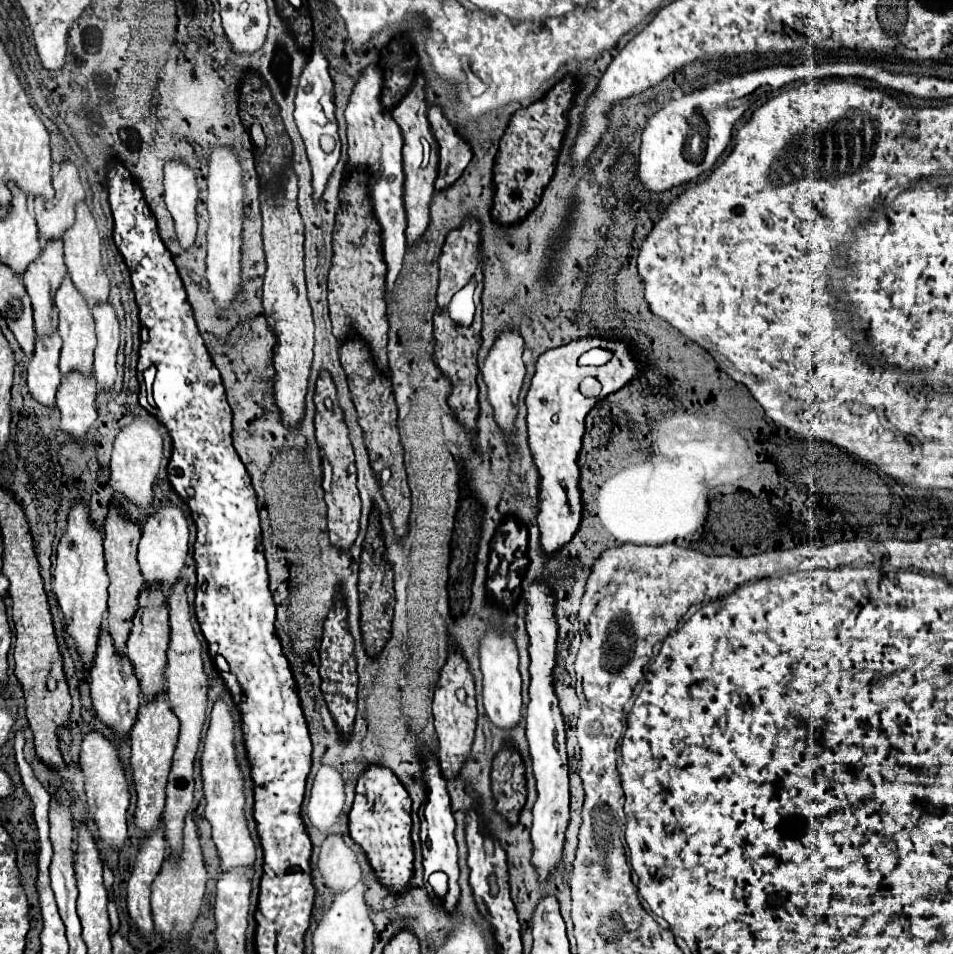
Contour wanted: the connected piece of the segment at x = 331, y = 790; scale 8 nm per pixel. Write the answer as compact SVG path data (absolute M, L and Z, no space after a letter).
M323 765L313 781L311 799L309 799L309 819L321 829L329 831L333 823L339 819L345 803L345 781L339 769Z

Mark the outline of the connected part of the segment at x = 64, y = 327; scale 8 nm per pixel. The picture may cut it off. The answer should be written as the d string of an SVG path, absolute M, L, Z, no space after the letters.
M65 275L61 287L57 289L55 305L59 309L59 335L63 339L61 363L59 363L61 373L67 375L69 371L77 369L77 371L81 371L85 375L91 375L93 373L93 351L95 351L95 345L97 345L97 339L95 339L95 319L91 315L91 307L87 305L85 297L77 291L77 287L73 285L69 275Z

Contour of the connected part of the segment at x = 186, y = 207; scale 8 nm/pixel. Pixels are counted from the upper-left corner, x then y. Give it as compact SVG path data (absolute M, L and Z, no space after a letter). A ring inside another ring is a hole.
M181 159L165 161L165 203L175 221L175 233L183 251L191 249L197 233L197 189L195 189L195 173ZM181 167L185 169L181 171Z

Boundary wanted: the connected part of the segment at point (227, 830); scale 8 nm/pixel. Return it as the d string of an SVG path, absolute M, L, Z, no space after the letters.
M217 699L211 711L211 725L205 737L201 775L207 799L205 819L213 827L213 841L221 857L223 873L233 865L249 865L249 861L255 861L255 843L251 839L245 819L245 781L235 753L235 721L223 699Z

